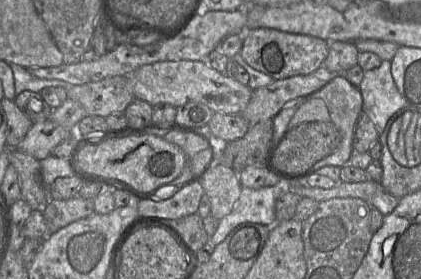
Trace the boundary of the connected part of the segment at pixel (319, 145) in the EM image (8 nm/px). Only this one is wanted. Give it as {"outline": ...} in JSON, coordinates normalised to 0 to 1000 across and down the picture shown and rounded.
{"outline":[[[789,434],[717,441],[677,477],[646,581],[660,609],[717,620],[789,556],[810,505],[810,480]]]}

